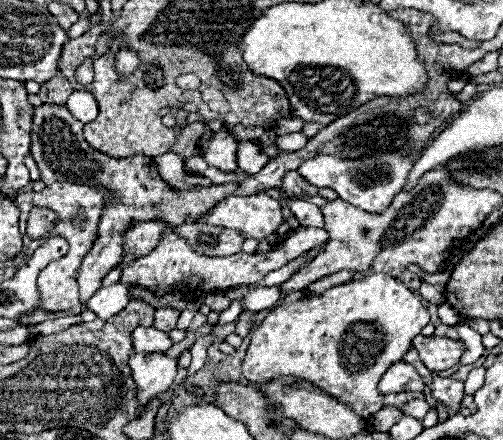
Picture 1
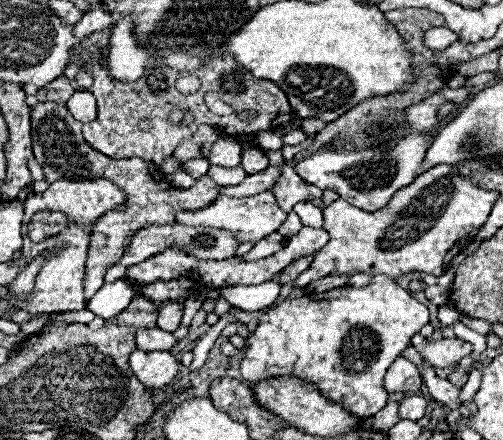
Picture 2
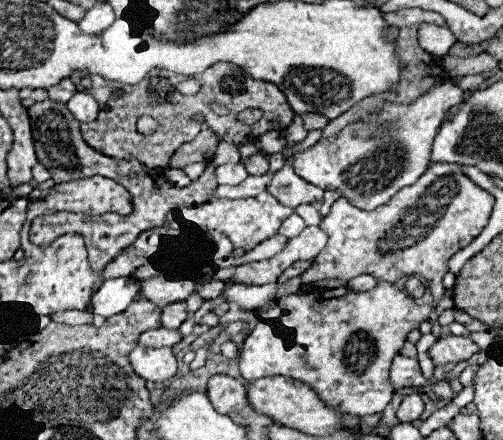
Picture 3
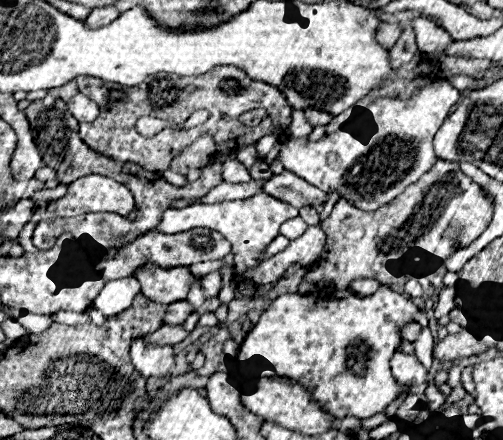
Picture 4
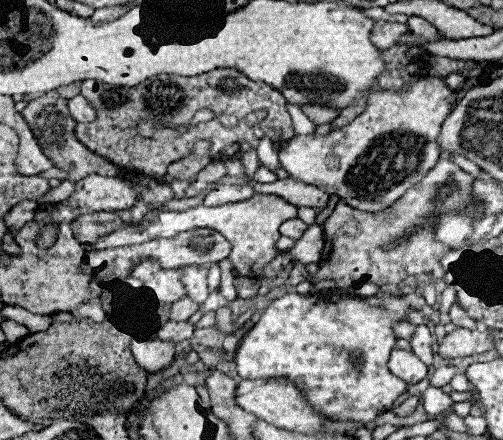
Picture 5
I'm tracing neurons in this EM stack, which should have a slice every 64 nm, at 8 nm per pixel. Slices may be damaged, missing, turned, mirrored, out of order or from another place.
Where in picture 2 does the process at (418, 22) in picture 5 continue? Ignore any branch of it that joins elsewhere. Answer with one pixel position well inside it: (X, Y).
(440, 38)

